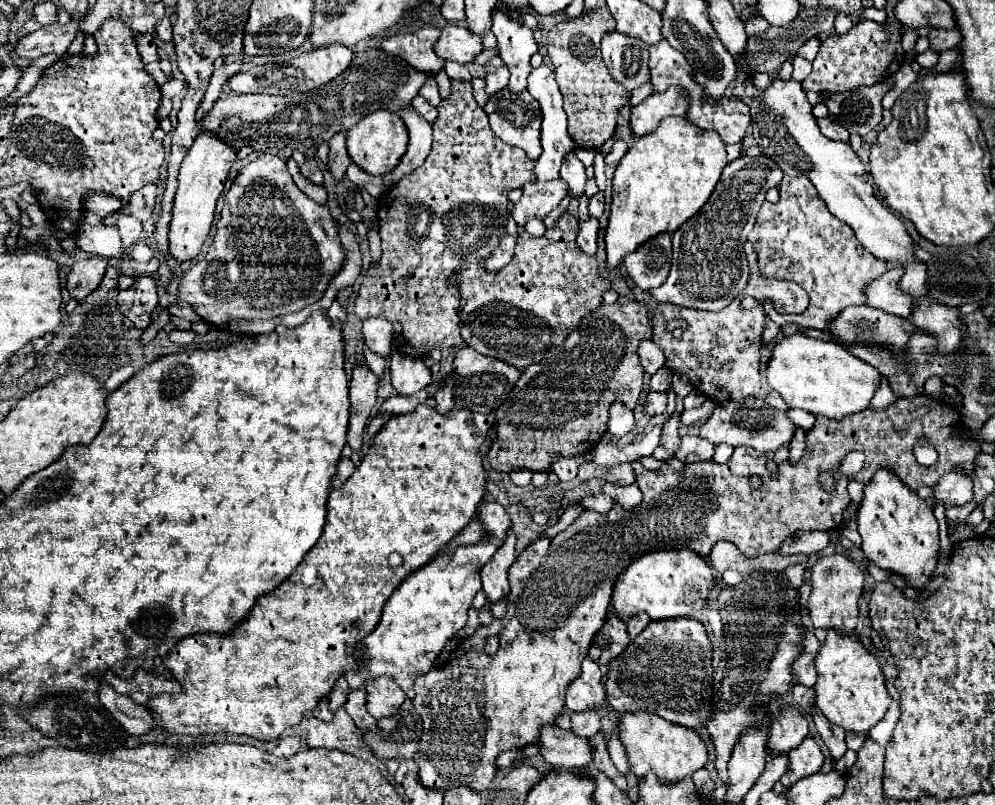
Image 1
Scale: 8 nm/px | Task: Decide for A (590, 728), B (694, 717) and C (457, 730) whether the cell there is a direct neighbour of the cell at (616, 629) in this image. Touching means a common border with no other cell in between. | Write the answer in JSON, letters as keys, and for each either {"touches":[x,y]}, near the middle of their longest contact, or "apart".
{"A":"apart","B":{"touches":[618,655]},"C":{"touches":[594,635]}}

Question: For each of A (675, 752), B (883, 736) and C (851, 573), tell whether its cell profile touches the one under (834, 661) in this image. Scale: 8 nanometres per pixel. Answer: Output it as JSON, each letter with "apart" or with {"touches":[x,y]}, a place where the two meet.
{"A":"apart","B":{"touches":[882,717]},"C":{"touches":[840,631]}}

